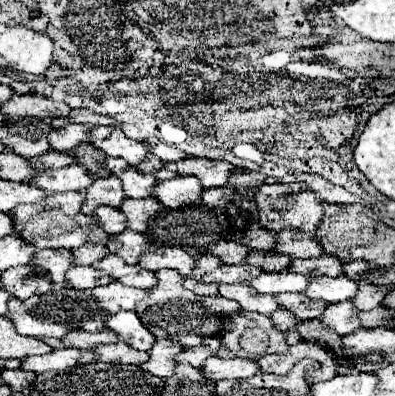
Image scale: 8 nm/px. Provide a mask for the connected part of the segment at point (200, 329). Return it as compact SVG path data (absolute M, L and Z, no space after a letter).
M158 270L156 272L158 286L148 292L148 296L138 302L136 314L144 322L144 326L156 336L156 338L170 338L180 342L184 348L198 346L202 338L206 336L220 336L224 330L230 330L230 314L240 314L242 308L238 302L228 300L224 296L198 296L184 288L184 278L178 274L178 270Z

